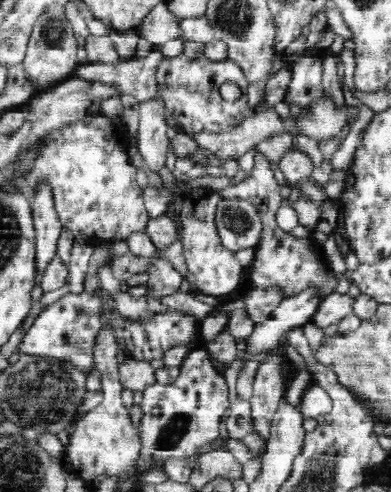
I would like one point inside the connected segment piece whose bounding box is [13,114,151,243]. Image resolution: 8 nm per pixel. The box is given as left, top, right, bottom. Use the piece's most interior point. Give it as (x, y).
(96, 192)

